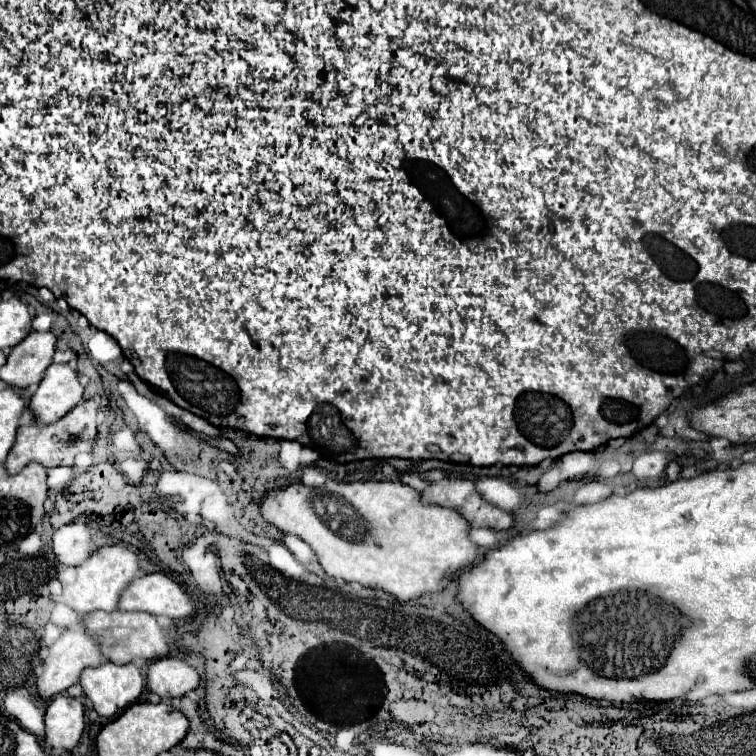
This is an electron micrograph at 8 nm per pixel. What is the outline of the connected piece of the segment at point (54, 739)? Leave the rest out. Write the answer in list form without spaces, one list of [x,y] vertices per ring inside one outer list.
[[[67,694],[51,698],[45,712],[45,742],[51,748],[71,750],[85,730],[85,710],[81,700]]]

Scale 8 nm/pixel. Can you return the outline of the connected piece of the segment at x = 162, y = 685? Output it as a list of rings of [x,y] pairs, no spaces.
[[[179,656],[161,658],[147,668],[147,686],[161,698],[181,698],[201,684],[201,674]]]

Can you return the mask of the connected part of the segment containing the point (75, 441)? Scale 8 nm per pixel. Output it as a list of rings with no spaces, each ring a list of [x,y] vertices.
[[[85,400],[83,404],[77,404],[73,410],[69,410],[69,414],[65,414],[61,420],[53,424],[29,422],[25,426],[19,426],[17,442],[7,456],[5,468],[11,474],[17,474],[17,470],[27,466],[29,462],[39,462],[45,468],[73,466],[77,454],[91,452],[93,448],[93,440],[97,436],[97,412],[99,412],[99,406],[93,400]]]

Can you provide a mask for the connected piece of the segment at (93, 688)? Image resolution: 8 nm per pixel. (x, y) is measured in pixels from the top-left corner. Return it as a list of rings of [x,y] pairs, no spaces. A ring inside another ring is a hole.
[[[105,662],[99,668],[85,668],[79,684],[83,686],[85,694],[93,702],[95,712],[99,716],[111,718],[111,716],[123,712],[131,702],[135,702],[141,696],[143,688],[145,688],[145,674],[143,674],[143,668],[137,666],[137,664],[119,666],[119,664],[113,664],[113,662]]]

